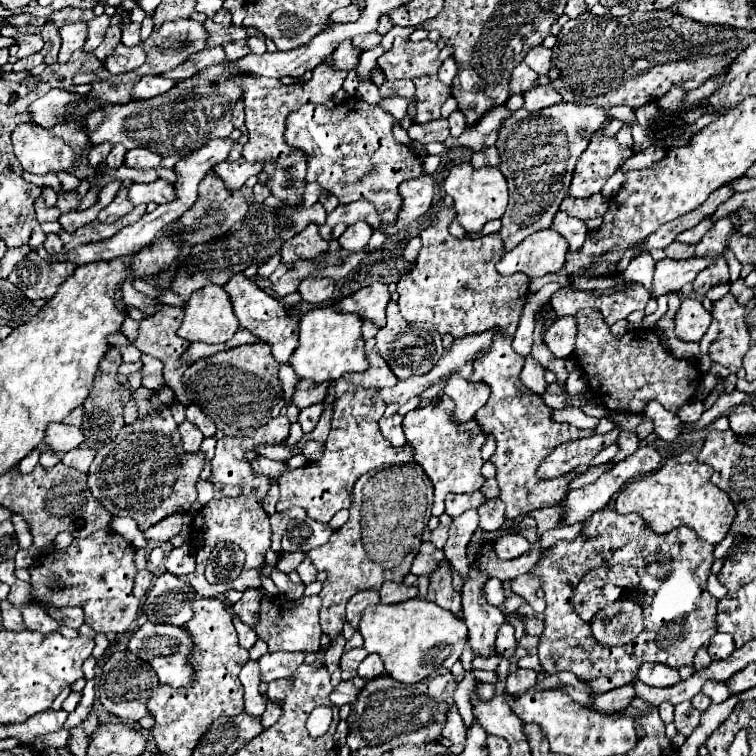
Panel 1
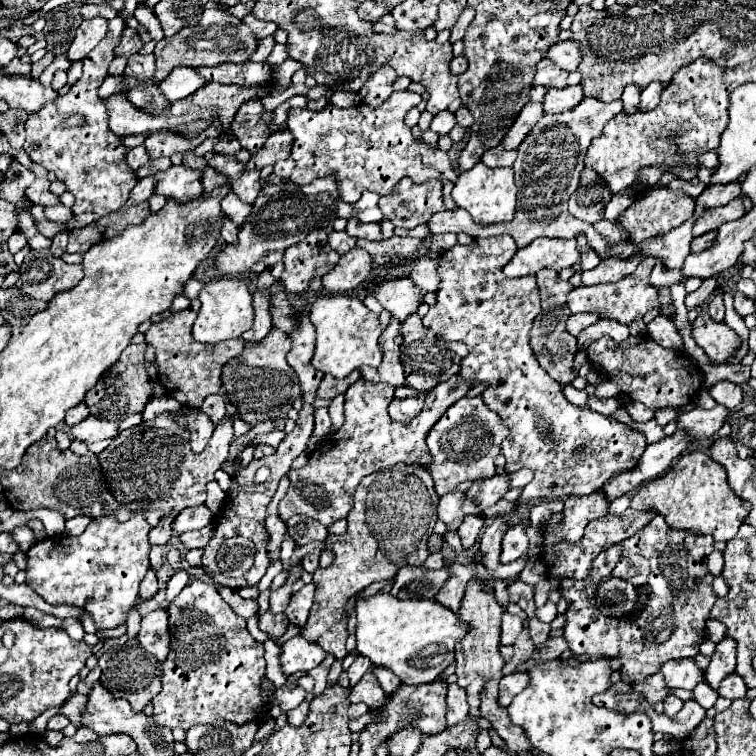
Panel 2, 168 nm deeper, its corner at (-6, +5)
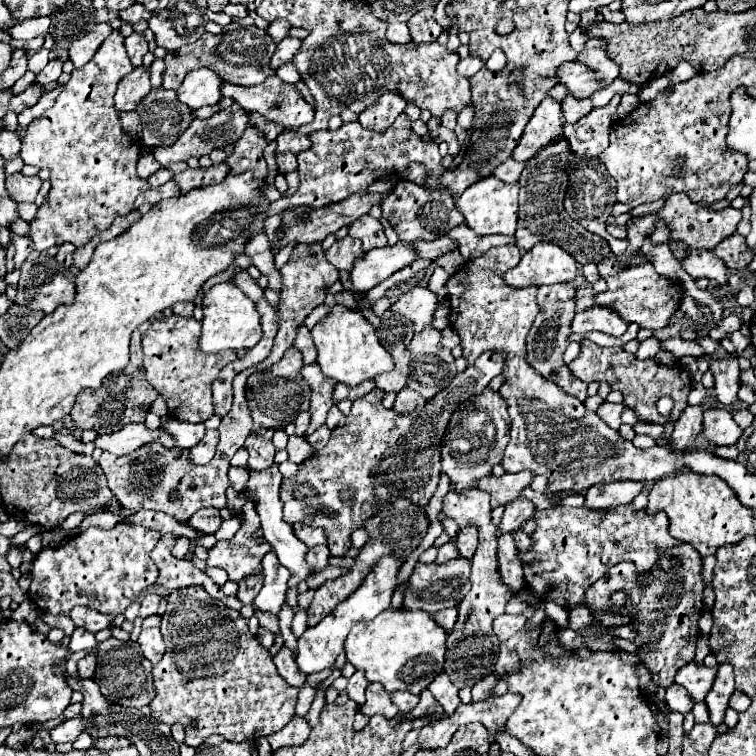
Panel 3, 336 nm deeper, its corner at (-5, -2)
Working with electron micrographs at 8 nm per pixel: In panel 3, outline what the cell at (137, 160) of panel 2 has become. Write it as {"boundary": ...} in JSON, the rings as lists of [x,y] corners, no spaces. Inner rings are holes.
{"boundary":[[[147,150],[147,152],[139,158],[137,170],[139,170],[139,176],[141,176],[141,178],[149,178],[149,176],[155,174],[159,168],[161,168],[161,164],[155,160],[155,156],[153,156],[151,150]]]}

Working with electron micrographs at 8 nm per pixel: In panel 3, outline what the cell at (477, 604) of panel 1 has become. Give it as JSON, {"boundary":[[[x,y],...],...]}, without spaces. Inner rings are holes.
{"boundary":[[[519,498],[505,506],[505,514],[499,526],[499,532],[515,532],[519,530],[531,516],[535,514],[535,504],[527,498]]]}

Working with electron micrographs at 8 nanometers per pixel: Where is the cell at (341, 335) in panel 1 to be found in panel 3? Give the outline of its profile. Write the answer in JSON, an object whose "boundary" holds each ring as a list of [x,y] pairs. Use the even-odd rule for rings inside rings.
{"boundary":[[[341,304],[333,306],[331,312],[315,324],[311,334],[319,352],[317,362],[321,366],[321,372],[329,378],[335,378],[337,382],[343,382],[347,386],[357,386],[363,380],[375,378],[377,374],[383,374],[395,368],[393,358],[381,346],[375,334],[375,328],[357,310],[351,310]]]}

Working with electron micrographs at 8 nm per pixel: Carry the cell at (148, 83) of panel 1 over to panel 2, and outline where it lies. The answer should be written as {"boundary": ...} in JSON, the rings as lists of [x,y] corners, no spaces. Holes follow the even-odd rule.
{"boundary":[[[178,67],[158,83],[158,89],[162,89],[162,95],[168,97],[168,101],[178,101],[188,95],[192,95],[196,89],[200,89],[206,83],[204,77],[198,77],[194,69],[190,67]]]}

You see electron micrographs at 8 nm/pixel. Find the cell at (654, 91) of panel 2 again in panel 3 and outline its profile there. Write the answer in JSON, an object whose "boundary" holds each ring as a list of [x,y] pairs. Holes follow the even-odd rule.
{"boundary":[[[682,60],[677,67],[670,72],[671,86],[669,86],[668,90],[671,89],[673,86],[672,84],[687,81],[696,73],[697,70],[693,66],[691,66],[687,61]]]}

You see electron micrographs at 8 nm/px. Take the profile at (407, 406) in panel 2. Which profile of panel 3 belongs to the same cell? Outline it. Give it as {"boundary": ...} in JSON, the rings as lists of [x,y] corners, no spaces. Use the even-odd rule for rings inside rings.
{"boundary":[[[403,388],[403,390],[397,394],[397,400],[395,400],[393,410],[399,412],[399,414],[409,414],[409,412],[421,410],[423,406],[425,406],[425,398],[423,398],[419,392],[413,392],[413,390],[409,390],[409,388]]]}

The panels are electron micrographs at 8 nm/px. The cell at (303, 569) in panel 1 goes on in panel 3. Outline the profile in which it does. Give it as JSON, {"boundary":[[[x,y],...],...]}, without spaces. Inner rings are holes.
{"boundary":[[[323,544],[323,546],[315,546],[307,552],[307,562],[311,566],[315,566],[317,570],[323,570],[329,566],[329,548]]]}

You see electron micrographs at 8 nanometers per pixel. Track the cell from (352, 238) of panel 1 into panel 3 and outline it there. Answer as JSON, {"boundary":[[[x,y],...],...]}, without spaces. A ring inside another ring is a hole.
{"boundary":[[[361,216],[361,220],[353,222],[349,228],[349,236],[359,238],[363,242],[363,250],[369,252],[373,248],[381,248],[387,244],[383,226],[373,216]]]}

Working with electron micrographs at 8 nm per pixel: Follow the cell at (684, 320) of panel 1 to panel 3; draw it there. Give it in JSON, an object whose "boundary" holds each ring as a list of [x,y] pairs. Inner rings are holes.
{"boundary":[[[731,354],[727,360],[711,360],[709,362],[711,372],[715,374],[715,394],[717,400],[725,406],[731,406],[737,402],[739,392],[739,362],[737,354]]]}

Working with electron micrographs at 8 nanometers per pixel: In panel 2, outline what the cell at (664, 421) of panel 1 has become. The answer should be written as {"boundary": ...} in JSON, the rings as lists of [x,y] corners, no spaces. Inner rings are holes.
{"boundary":[[[716,405],[710,411],[694,407],[694,409],[678,415],[676,425],[678,425],[678,429],[684,429],[690,437],[702,439],[702,437],[714,435],[722,427],[726,417],[728,417],[728,409],[724,405]]]}

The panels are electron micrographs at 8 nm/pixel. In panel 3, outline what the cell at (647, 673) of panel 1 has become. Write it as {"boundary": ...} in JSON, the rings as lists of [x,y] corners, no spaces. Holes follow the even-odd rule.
{"boundary":[[[691,662],[677,672],[675,682],[681,684],[683,688],[687,688],[695,702],[701,702],[707,696],[707,692],[711,690],[715,676],[717,676],[717,668],[707,668],[705,664]]]}

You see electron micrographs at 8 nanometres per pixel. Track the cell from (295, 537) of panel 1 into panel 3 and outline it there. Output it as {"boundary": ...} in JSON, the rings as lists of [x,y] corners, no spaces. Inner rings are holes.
{"boundary":[[[293,524],[293,530],[295,530],[295,536],[301,538],[309,548],[313,546],[319,546],[319,544],[325,544],[325,534],[323,534],[323,528],[311,528],[307,524]]]}

